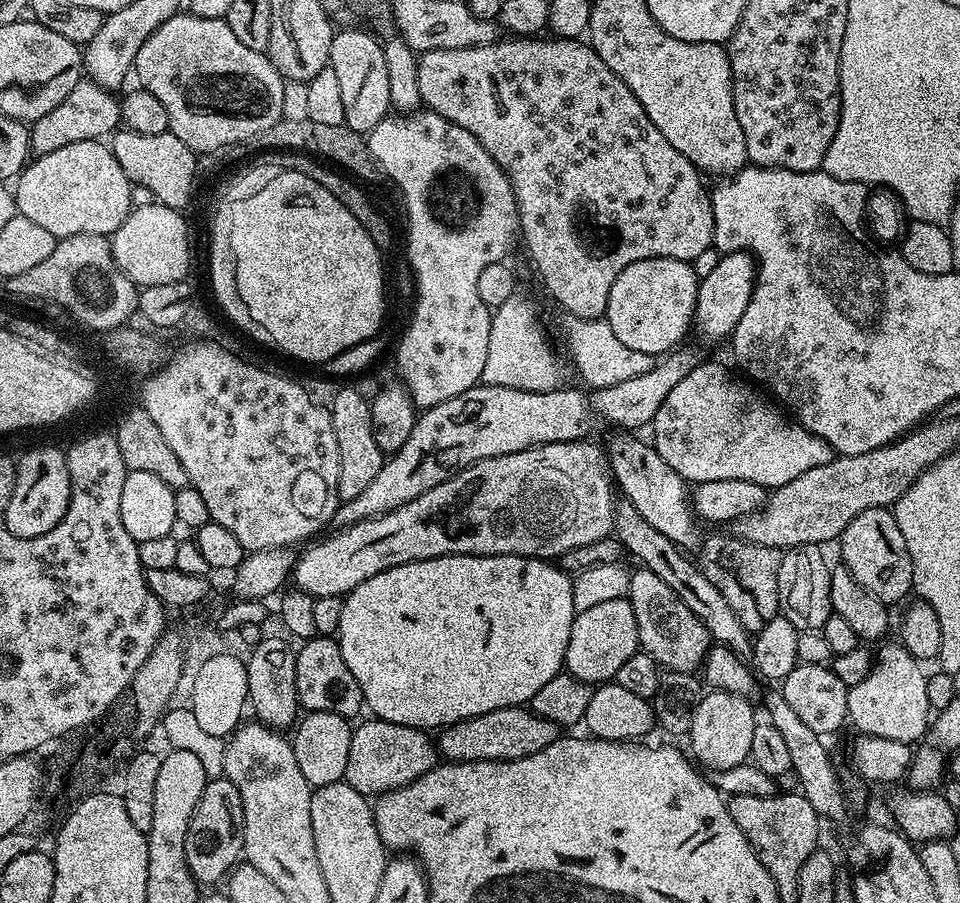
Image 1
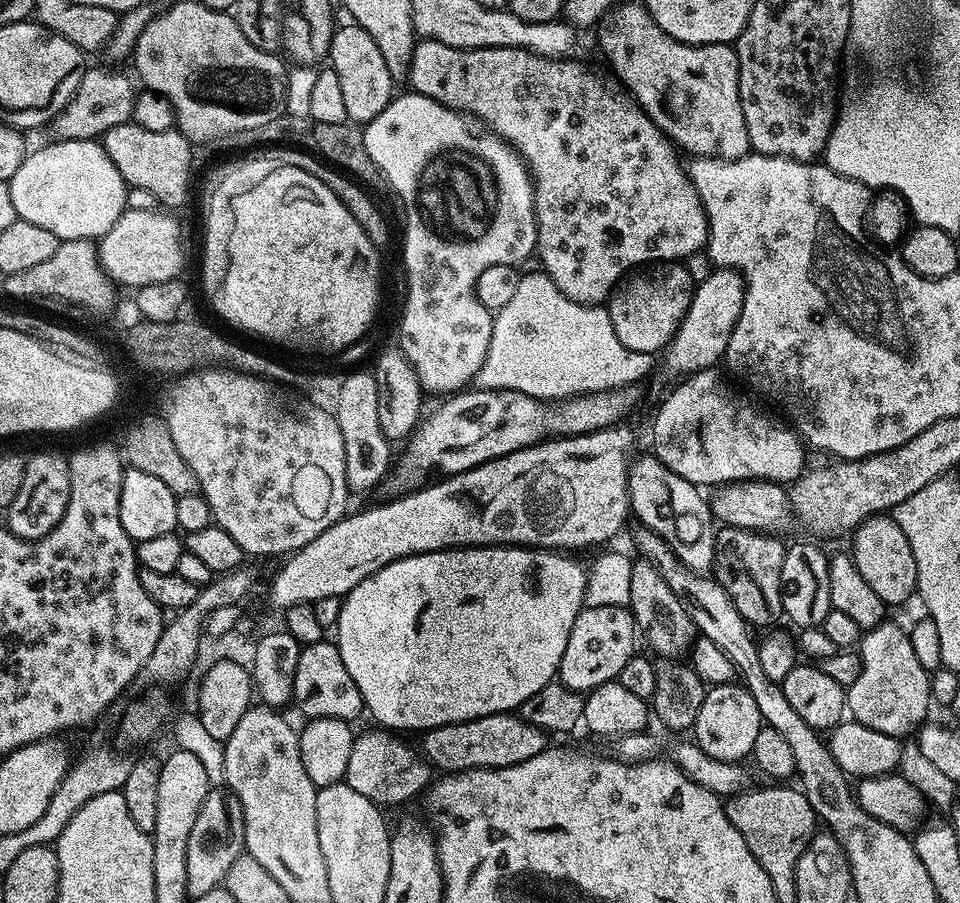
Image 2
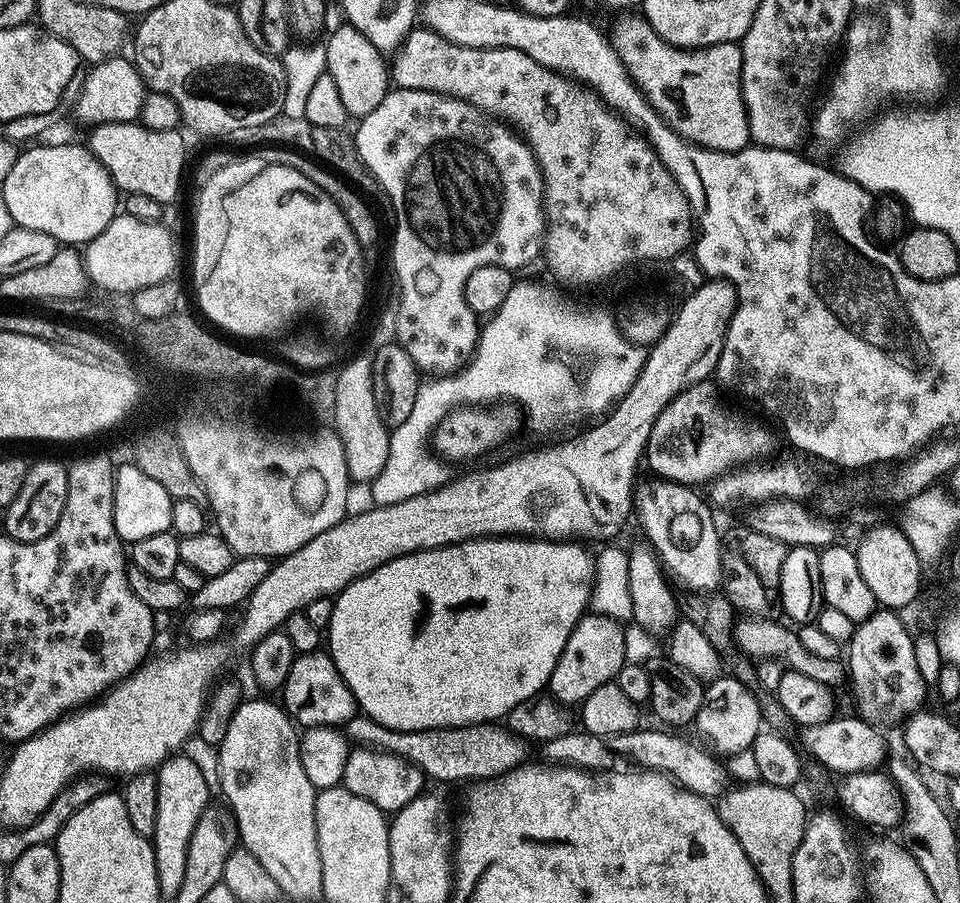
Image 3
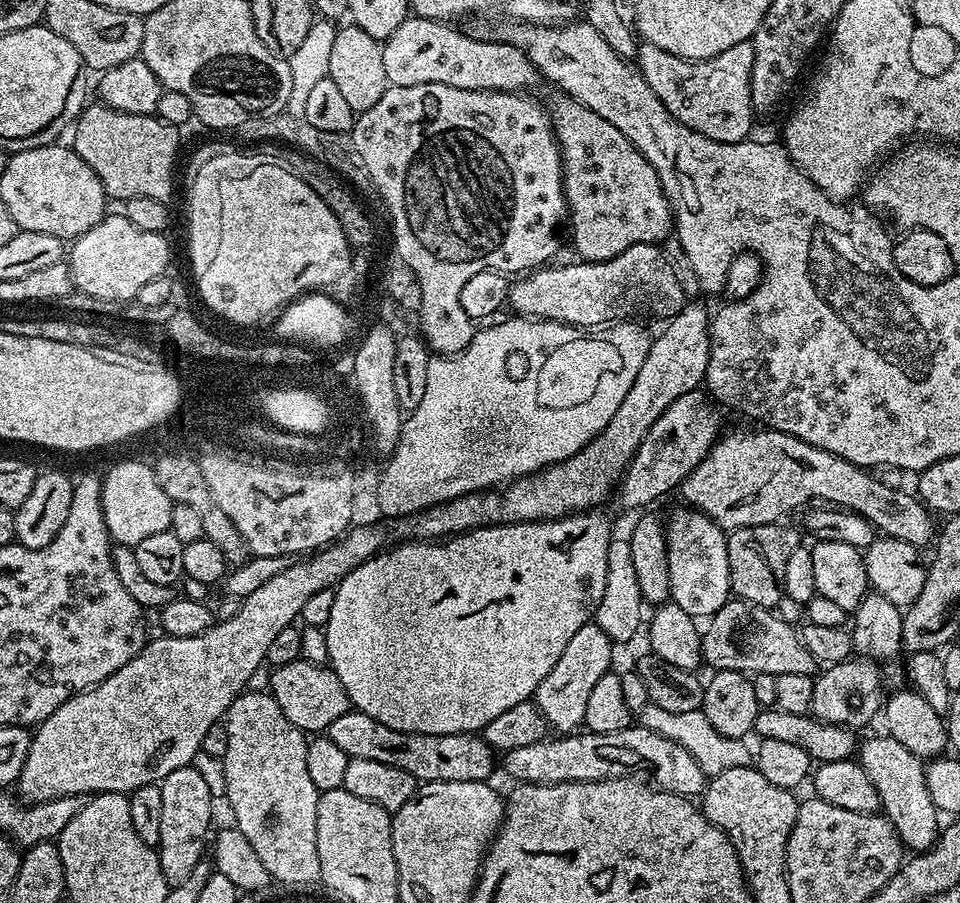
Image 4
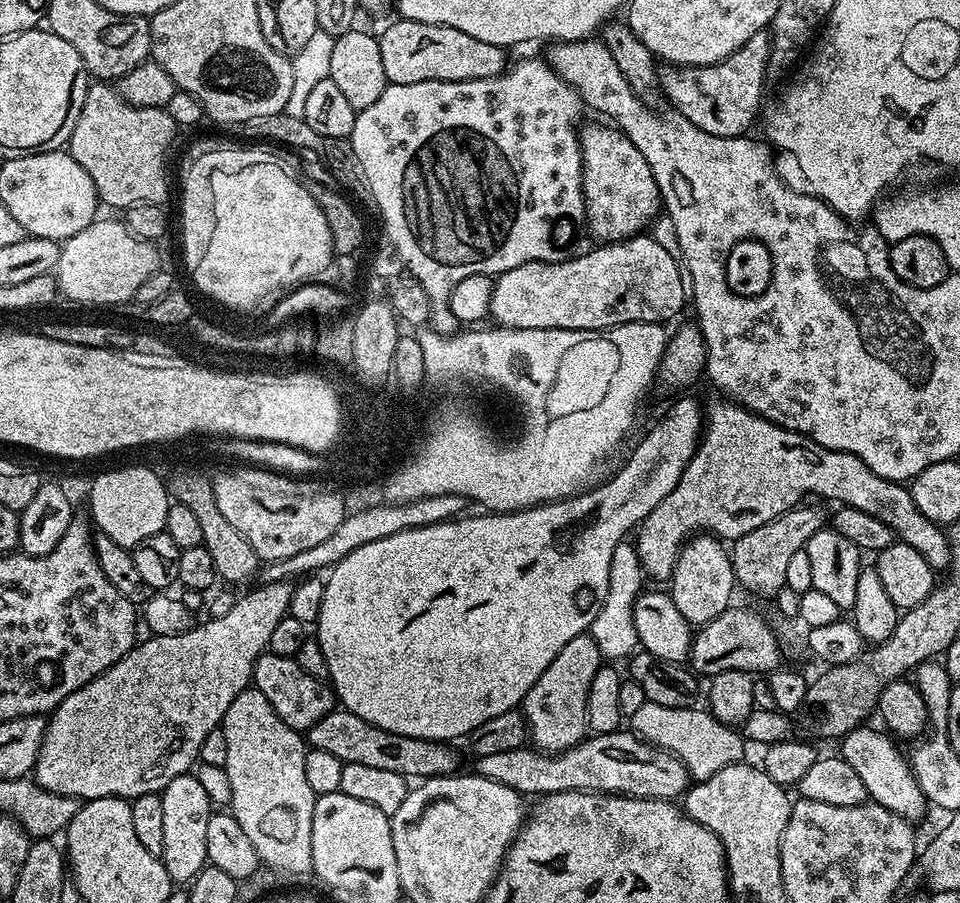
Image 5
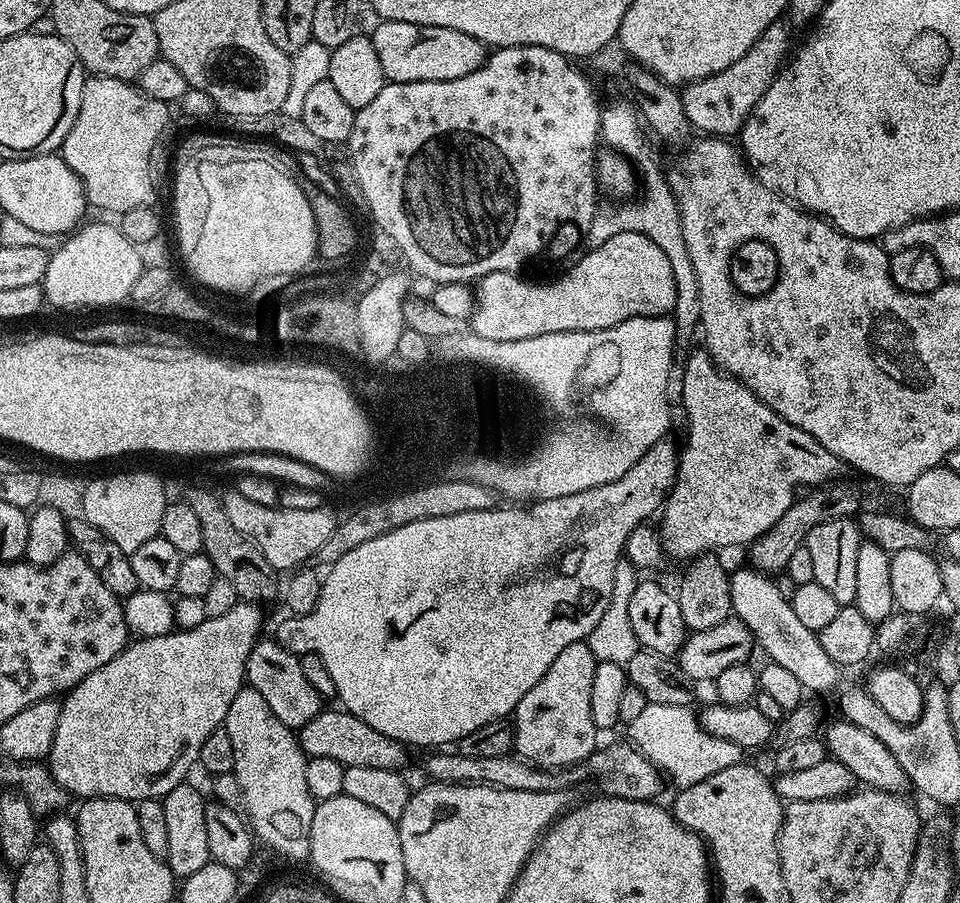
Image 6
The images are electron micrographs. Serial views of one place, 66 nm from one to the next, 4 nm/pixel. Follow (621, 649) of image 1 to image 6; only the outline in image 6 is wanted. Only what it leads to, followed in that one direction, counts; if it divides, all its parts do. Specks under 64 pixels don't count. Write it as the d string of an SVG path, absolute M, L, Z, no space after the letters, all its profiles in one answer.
M583 640L566 646L566 650L550 662L550 670L542 674L538 686L526 690L511 717L515 755L537 768L555 770L587 761L596 751L598 730L594 718L590 718L590 689L597 663L590 646Z

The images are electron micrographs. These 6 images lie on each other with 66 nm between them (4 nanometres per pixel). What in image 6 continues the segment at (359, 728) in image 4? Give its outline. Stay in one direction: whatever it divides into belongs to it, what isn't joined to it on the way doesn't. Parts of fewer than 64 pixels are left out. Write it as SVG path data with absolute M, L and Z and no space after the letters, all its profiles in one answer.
M322 710L306 726L298 730L300 748L308 758L334 758L334 762L350 766L378 766L378 770L400 772L408 760L409 749L386 734L378 734L374 726L366 726L362 718L343 710L328 712Z

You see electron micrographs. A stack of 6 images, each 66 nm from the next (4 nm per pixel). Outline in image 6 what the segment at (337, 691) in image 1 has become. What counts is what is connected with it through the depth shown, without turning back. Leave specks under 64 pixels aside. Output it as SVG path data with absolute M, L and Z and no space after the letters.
M257 639L256 645L250 650L248 661L246 662L246 684L247 687L258 690L262 698L266 698L266 703L270 705L270 710L274 710L274 718L282 722L287 728L299 730L310 722L322 711L322 698L310 682L306 682L306 674L302 674L300 657L282 648L275 639Z

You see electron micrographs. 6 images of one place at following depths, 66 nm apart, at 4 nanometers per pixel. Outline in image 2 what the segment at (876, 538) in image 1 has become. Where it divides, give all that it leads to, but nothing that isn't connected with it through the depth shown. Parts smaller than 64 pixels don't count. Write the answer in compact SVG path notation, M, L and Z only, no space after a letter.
M881 514L862 521L852 538L852 561L858 566L858 574L866 578L870 590L874 590L874 594L878 594L886 606L900 604L911 596L913 599L916 592L914 554L910 550L910 542L906 542L906 534L902 534L891 515Z

